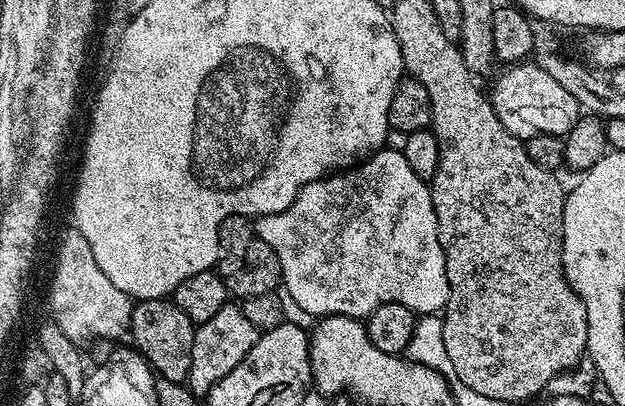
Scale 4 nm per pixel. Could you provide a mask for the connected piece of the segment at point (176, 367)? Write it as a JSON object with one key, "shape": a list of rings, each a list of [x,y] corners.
{"shape":[[[168,298],[139,299],[133,304],[129,331],[132,346],[160,378],[172,383],[184,384],[191,369],[191,345],[195,324]]]}

